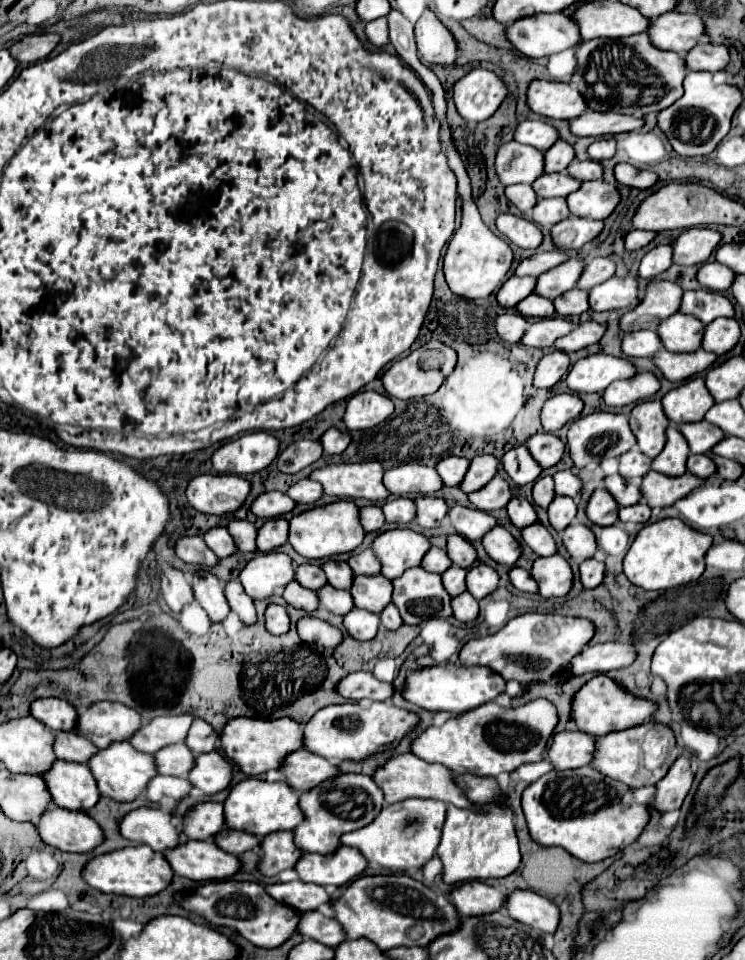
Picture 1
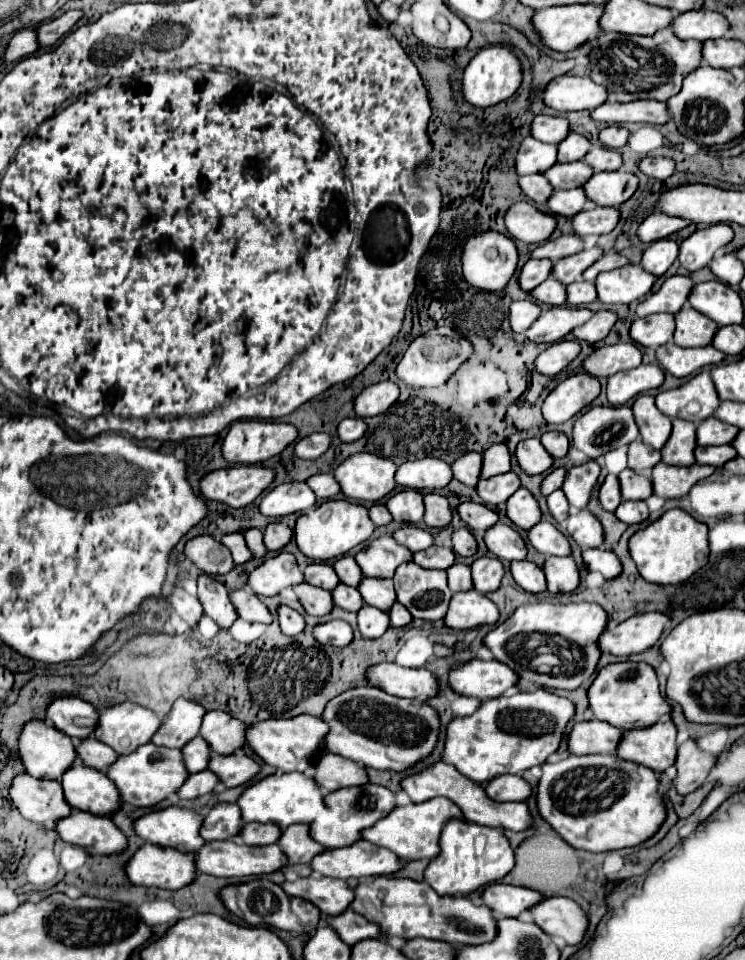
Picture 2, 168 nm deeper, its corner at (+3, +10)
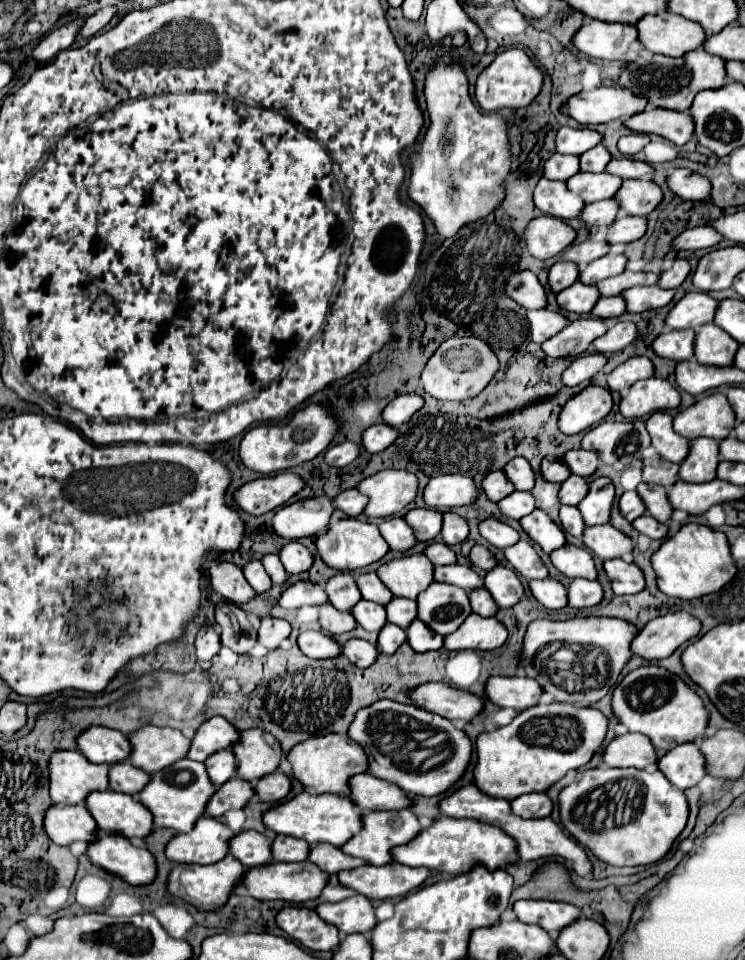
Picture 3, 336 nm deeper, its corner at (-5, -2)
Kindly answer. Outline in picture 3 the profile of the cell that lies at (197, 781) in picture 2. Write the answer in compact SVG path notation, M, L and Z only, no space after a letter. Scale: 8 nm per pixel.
M240 778L228 780L212 794L212 800L208 800L206 814L212 818L220 818L226 810L244 808L246 802L252 798L252 794L254 794L254 790L252 790L250 782L240 780Z

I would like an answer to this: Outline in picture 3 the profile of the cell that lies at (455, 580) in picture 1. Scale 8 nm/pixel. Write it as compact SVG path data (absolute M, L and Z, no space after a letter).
M476 588L468 594L470 598L470 604L472 604L472 610L480 616L494 616L498 612L498 606L494 604L490 592L486 588Z

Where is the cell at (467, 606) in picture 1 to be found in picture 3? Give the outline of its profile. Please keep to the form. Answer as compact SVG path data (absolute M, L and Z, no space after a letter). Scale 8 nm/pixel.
M480 614L468 616L460 628L448 636L444 636L446 650L494 650L500 648L508 638L508 630L504 624L490 616L484 618Z

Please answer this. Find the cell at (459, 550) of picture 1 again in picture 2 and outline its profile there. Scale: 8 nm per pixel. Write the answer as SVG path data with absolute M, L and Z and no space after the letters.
M460 528L460 530L454 530L452 534L452 550L460 556L474 556L478 546L476 546L476 540L474 536L470 534L468 528Z

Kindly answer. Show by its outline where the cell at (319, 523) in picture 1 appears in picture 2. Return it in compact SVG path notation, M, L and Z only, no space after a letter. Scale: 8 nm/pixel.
M328 500L320 504L316 510L306 512L296 522L296 544L312 560L334 560L344 556L354 546L366 542L374 532L374 522L368 516L368 510L360 504L352 504L348 500Z

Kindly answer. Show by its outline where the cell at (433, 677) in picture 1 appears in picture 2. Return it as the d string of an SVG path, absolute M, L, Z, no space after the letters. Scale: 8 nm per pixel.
M470 660L450 672L450 686L464 696L490 700L516 686L518 674L498 660Z

